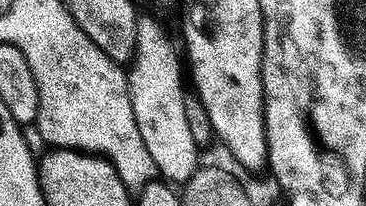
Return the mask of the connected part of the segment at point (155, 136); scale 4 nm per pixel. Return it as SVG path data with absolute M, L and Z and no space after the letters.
M155 21L138 22L137 50L127 81L136 125L144 146L151 153L164 180L173 185L184 185L201 167L199 148L187 120L188 98L183 87L183 61L175 51L164 29Z

